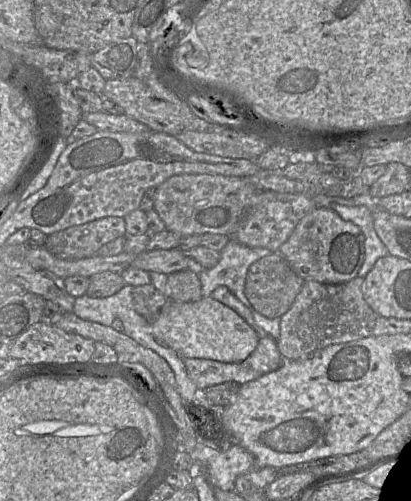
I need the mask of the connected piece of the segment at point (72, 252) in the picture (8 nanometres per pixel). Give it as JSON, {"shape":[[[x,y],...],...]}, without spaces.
{"shape":[[[109,216],[47,235],[45,248],[54,256],[78,260],[96,255],[106,243],[126,236],[125,220]]]}

